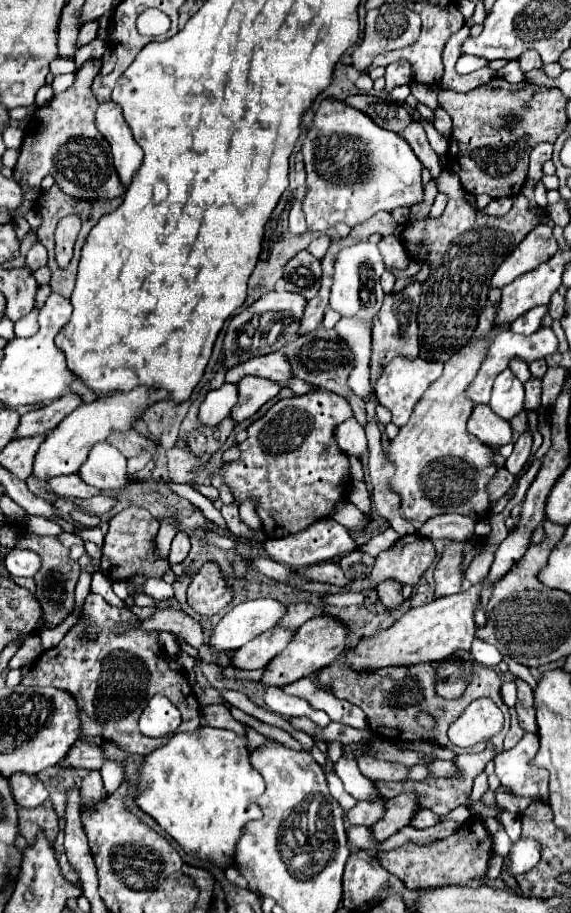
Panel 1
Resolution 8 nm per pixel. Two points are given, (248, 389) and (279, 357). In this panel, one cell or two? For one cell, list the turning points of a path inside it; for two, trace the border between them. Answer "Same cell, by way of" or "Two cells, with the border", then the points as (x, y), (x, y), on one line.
Two cells, with the border (238, 384), (243, 377), (255, 376), (262, 377), (263, 379), (270, 379), (271, 381), (276, 381), (278, 384), (283, 385)

